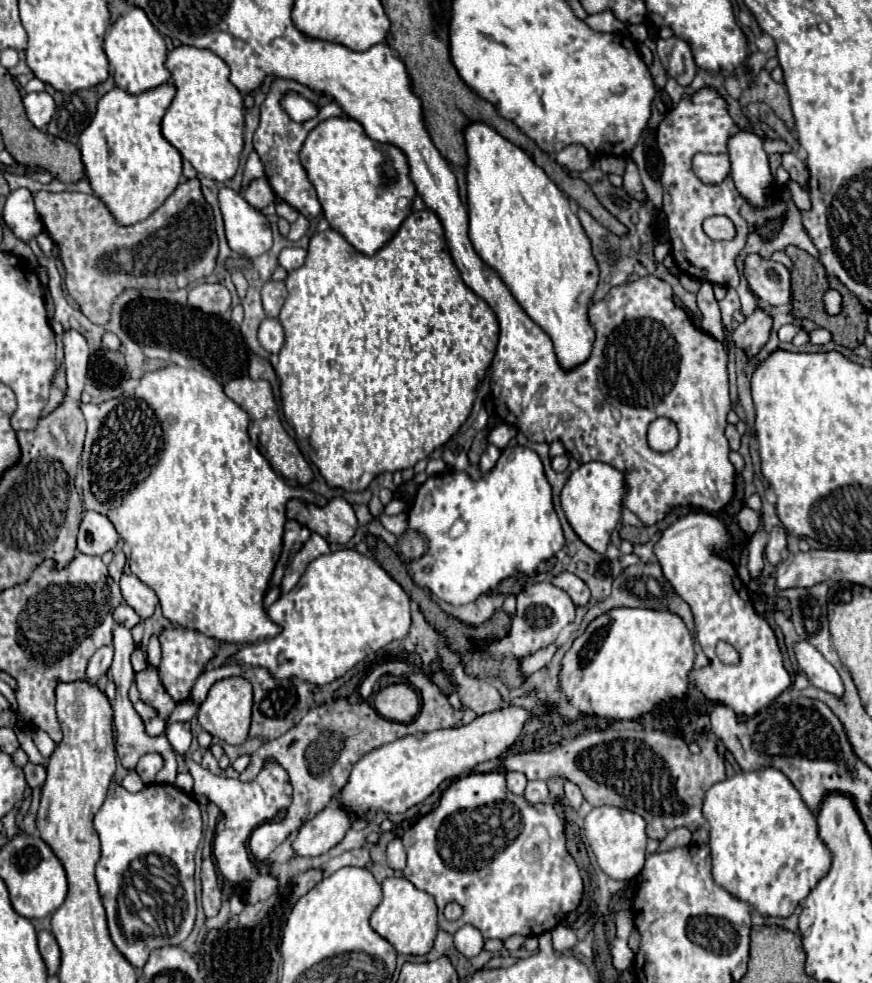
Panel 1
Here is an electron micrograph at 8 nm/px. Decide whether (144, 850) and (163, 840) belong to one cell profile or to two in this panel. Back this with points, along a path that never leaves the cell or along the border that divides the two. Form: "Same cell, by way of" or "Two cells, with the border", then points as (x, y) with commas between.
Same cell, by way of (152, 839)

